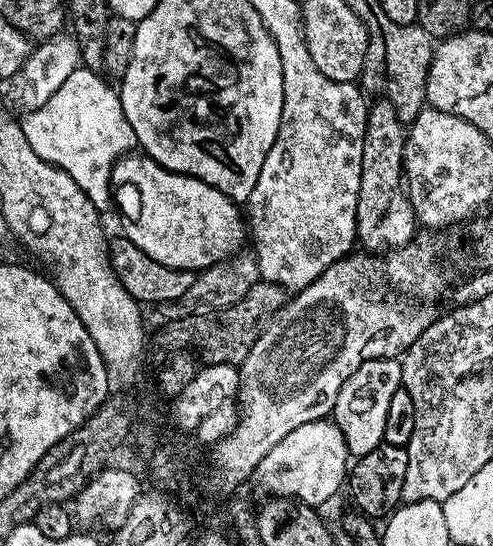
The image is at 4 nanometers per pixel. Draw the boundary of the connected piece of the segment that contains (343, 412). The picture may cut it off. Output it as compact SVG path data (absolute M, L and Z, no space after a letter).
M390 357L373 359L361 363L341 387L337 403L333 410L333 420L338 425L347 444L347 452L352 458L365 456L373 447L384 444L385 415L389 415L389 403L393 400L393 391L403 384L403 366Z

